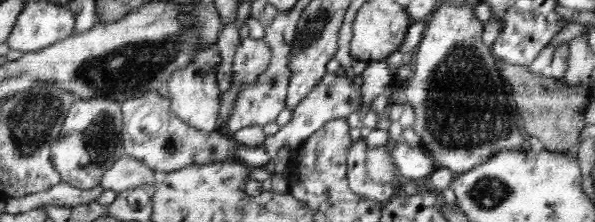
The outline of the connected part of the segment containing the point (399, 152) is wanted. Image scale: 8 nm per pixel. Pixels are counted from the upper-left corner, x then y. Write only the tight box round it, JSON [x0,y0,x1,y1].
[390,140,435,180]

